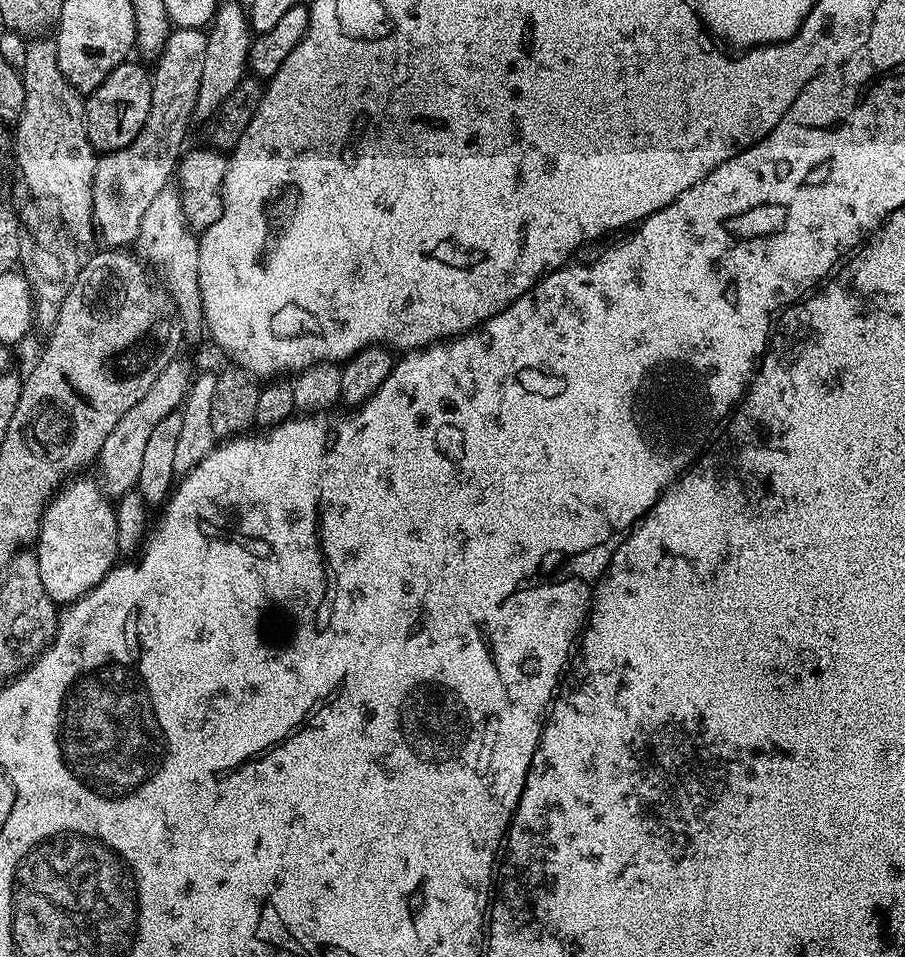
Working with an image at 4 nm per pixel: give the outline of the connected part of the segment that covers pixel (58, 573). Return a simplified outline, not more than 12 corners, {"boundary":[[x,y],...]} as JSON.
{"boundary":[[95,479],[48,501],[34,545],[58,606],[118,560],[113,501]]}

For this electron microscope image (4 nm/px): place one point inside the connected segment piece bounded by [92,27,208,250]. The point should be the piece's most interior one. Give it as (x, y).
(125, 182)

